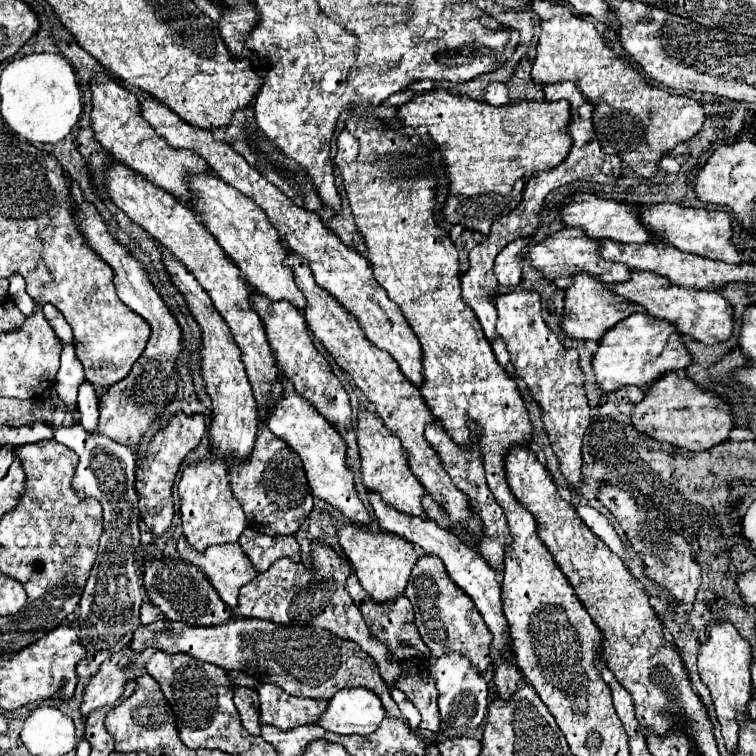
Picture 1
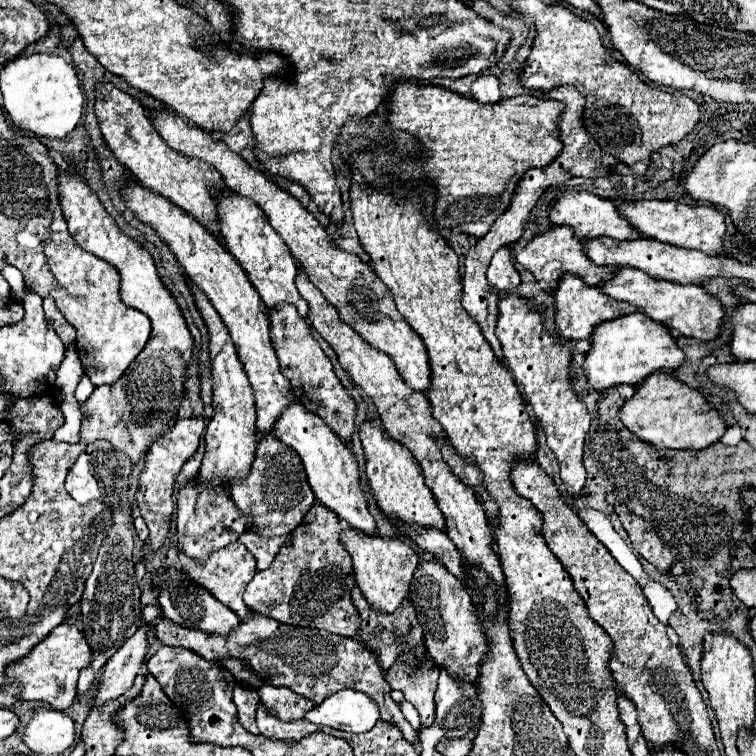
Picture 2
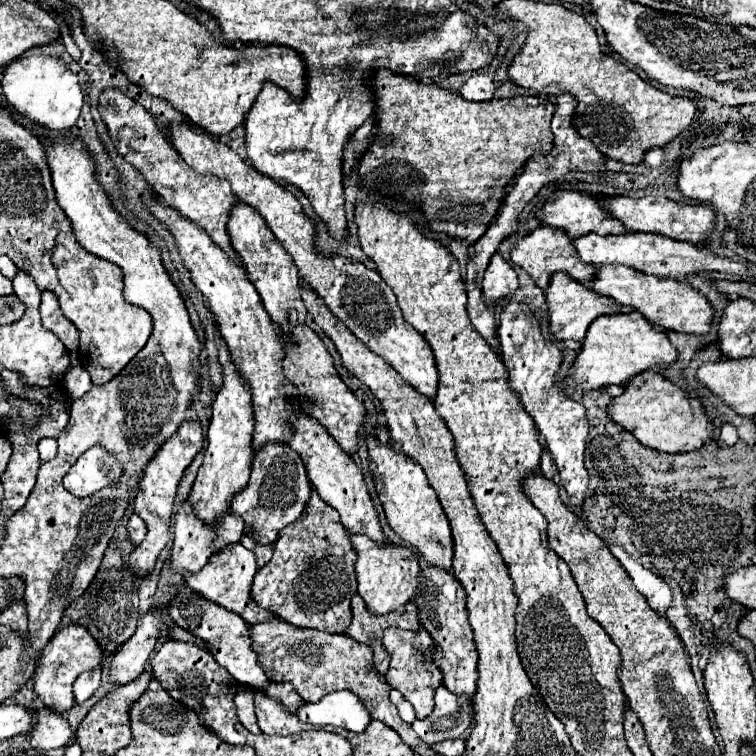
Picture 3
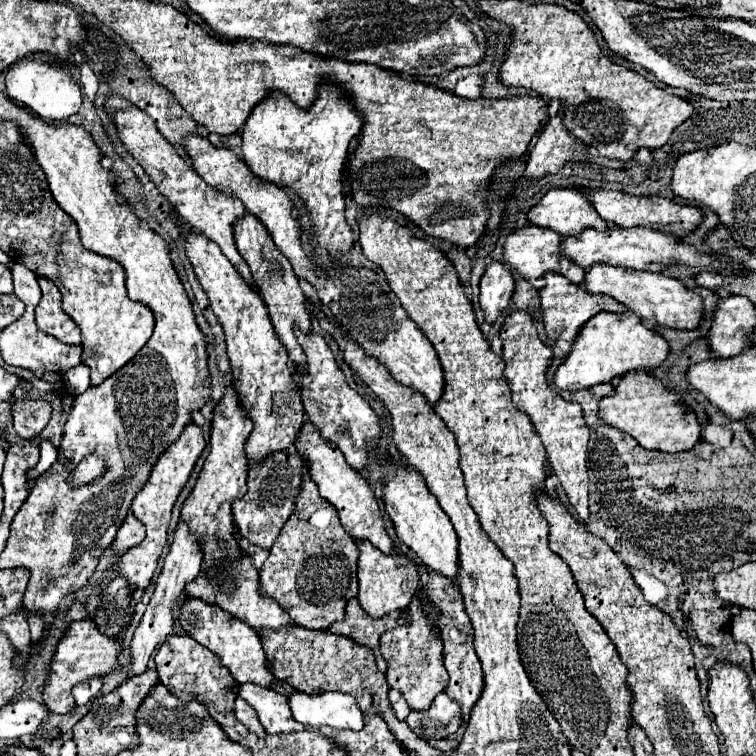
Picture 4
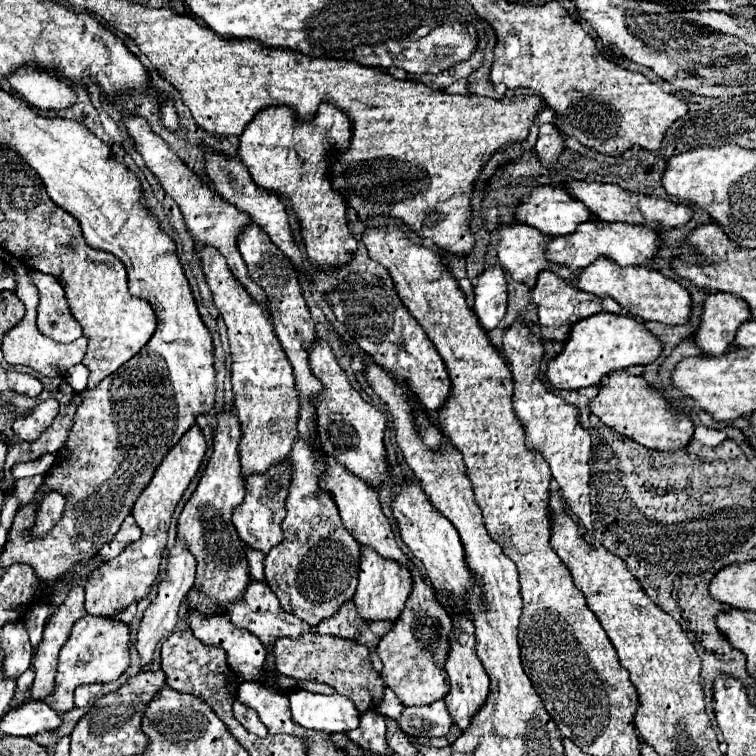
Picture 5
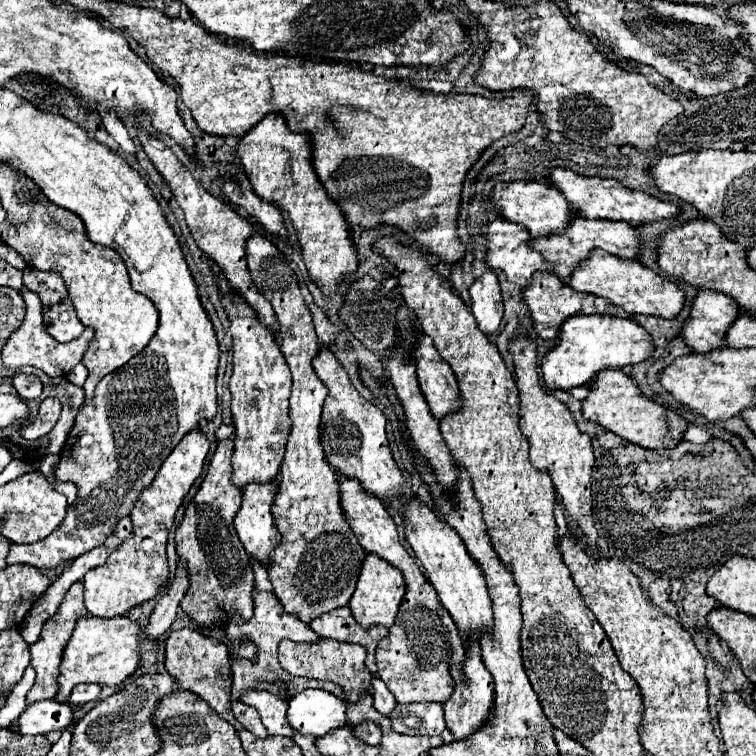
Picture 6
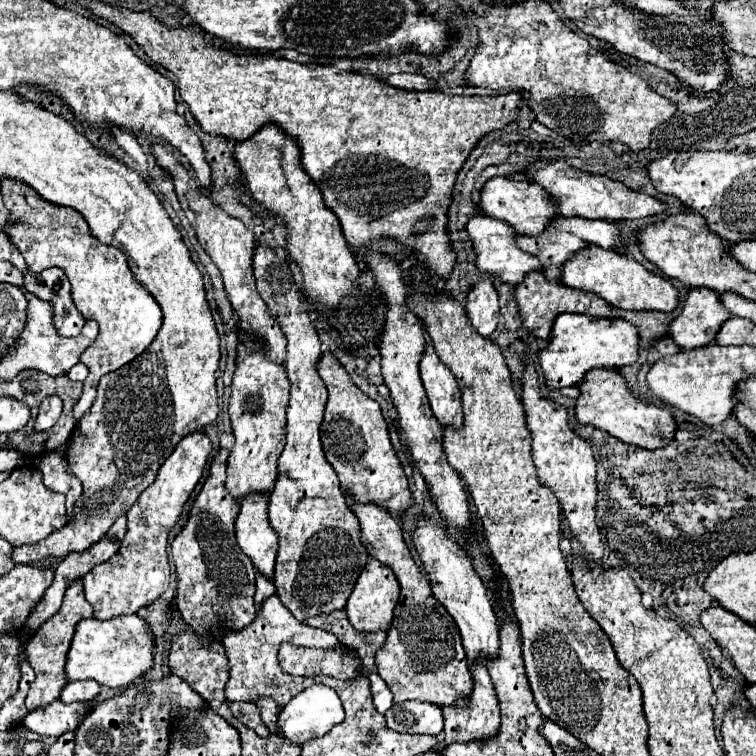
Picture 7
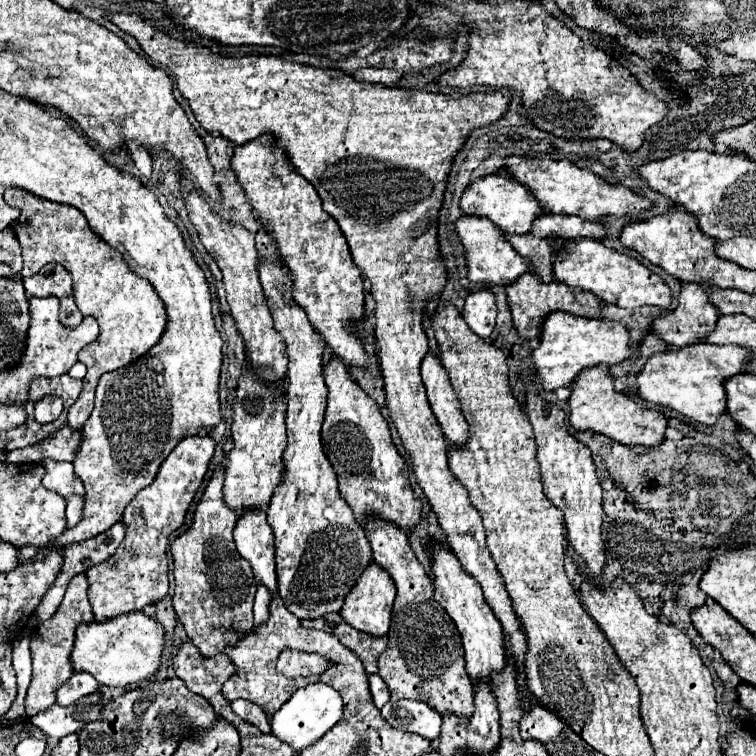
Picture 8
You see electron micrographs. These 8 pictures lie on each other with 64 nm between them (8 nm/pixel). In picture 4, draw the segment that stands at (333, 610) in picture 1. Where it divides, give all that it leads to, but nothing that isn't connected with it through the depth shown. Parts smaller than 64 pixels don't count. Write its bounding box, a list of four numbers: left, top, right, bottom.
[260,466,358,630]

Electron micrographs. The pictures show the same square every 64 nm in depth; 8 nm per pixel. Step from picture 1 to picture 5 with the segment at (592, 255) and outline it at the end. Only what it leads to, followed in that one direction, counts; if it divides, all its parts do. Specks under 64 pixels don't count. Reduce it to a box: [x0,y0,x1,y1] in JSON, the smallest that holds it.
[496,224,574,288]

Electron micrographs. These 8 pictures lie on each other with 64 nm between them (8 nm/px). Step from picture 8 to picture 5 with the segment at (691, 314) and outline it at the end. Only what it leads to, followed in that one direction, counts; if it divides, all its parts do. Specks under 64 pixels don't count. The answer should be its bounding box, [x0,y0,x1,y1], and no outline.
[694,292,750,354]

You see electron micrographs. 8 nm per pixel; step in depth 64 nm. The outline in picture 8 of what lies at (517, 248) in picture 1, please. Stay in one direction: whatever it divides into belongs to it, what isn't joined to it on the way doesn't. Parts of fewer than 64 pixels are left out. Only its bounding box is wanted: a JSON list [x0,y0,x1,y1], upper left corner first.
[462,290,496,336]

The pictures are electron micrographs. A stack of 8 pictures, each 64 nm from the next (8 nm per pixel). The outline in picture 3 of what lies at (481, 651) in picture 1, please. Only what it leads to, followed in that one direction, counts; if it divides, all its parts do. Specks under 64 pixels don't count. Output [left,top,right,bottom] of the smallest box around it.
[414,566,478,700]

